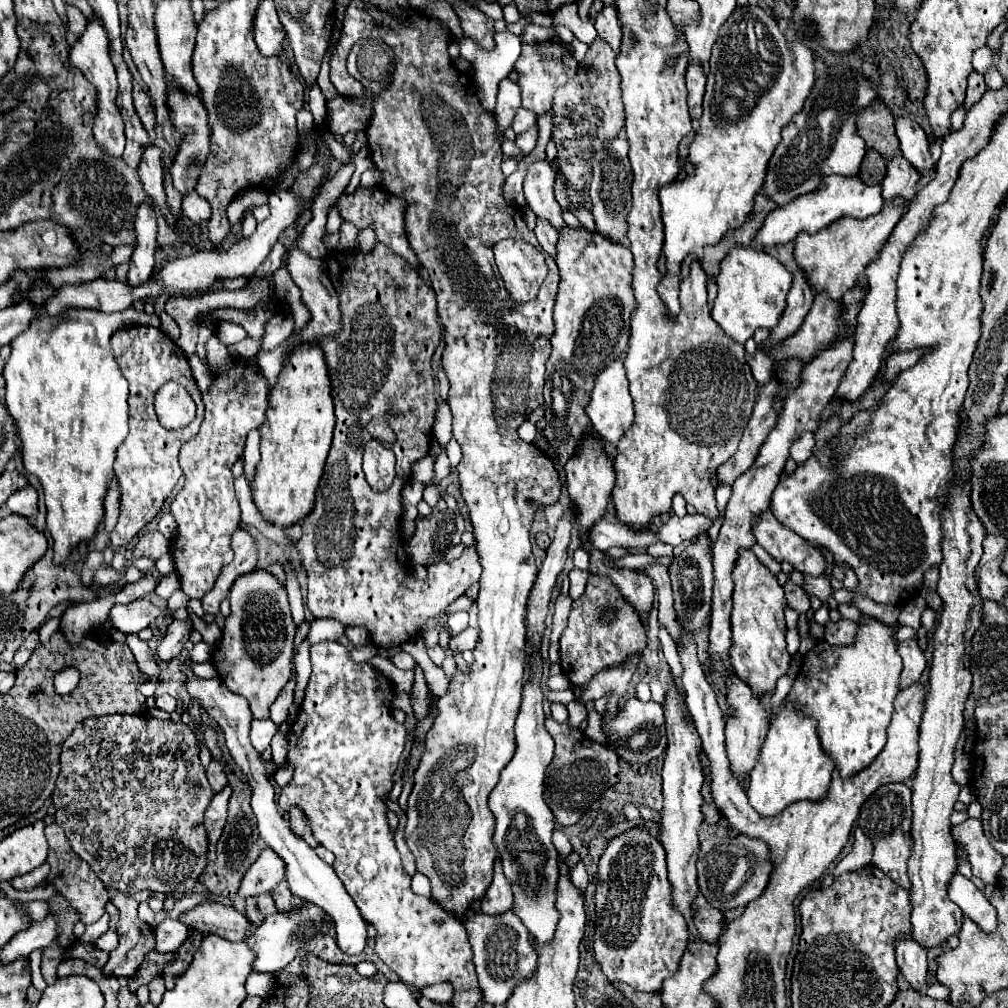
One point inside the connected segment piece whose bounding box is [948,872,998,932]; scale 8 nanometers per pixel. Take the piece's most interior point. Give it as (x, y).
(973, 902)

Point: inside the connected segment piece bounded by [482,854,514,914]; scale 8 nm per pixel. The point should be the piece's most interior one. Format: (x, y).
(498, 898)

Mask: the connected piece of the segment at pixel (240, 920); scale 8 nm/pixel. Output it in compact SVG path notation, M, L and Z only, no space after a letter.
M218 902L198 904L194 910L182 916L184 924L190 924L202 934L218 934L232 942L242 942L252 928L244 912L238 912L234 906L224 906Z

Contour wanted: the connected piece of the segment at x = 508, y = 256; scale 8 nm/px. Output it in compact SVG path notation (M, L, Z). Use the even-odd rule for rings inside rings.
M502 240L494 246L494 254L510 298L518 304L534 300L548 274L544 254L522 240Z

